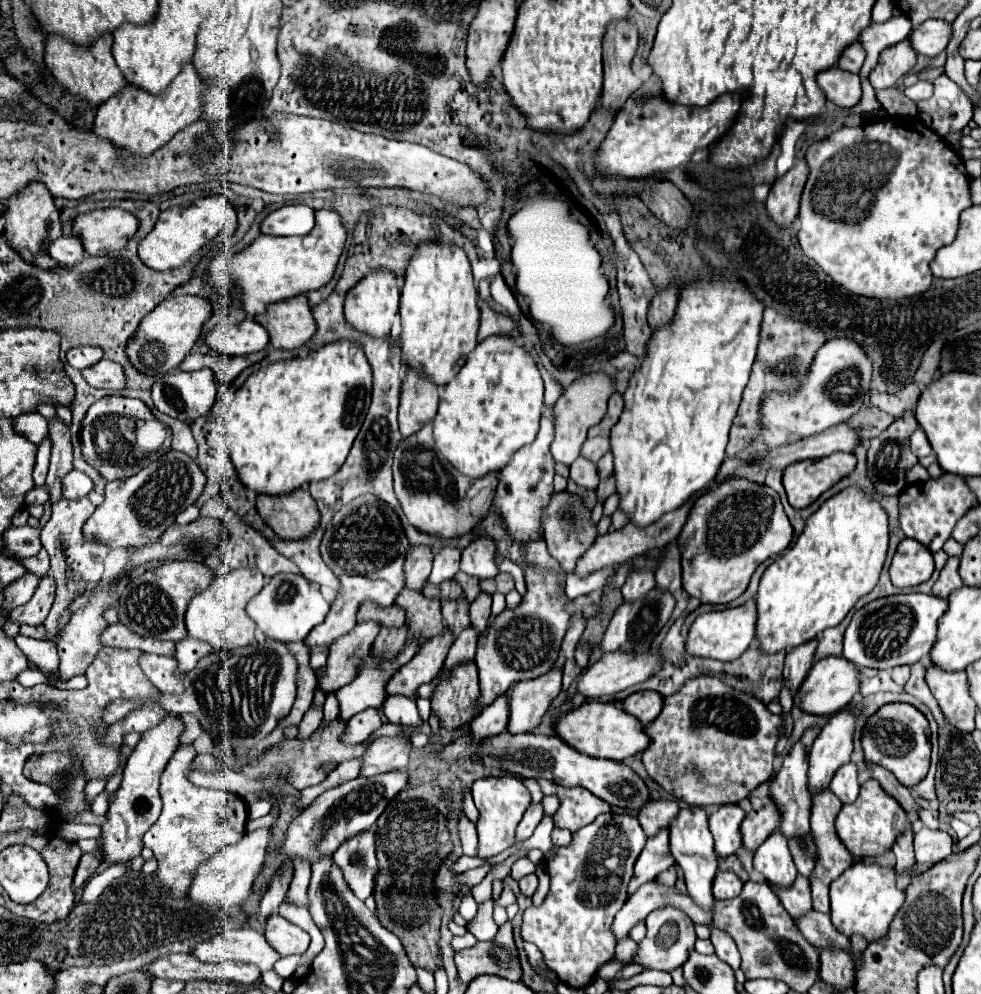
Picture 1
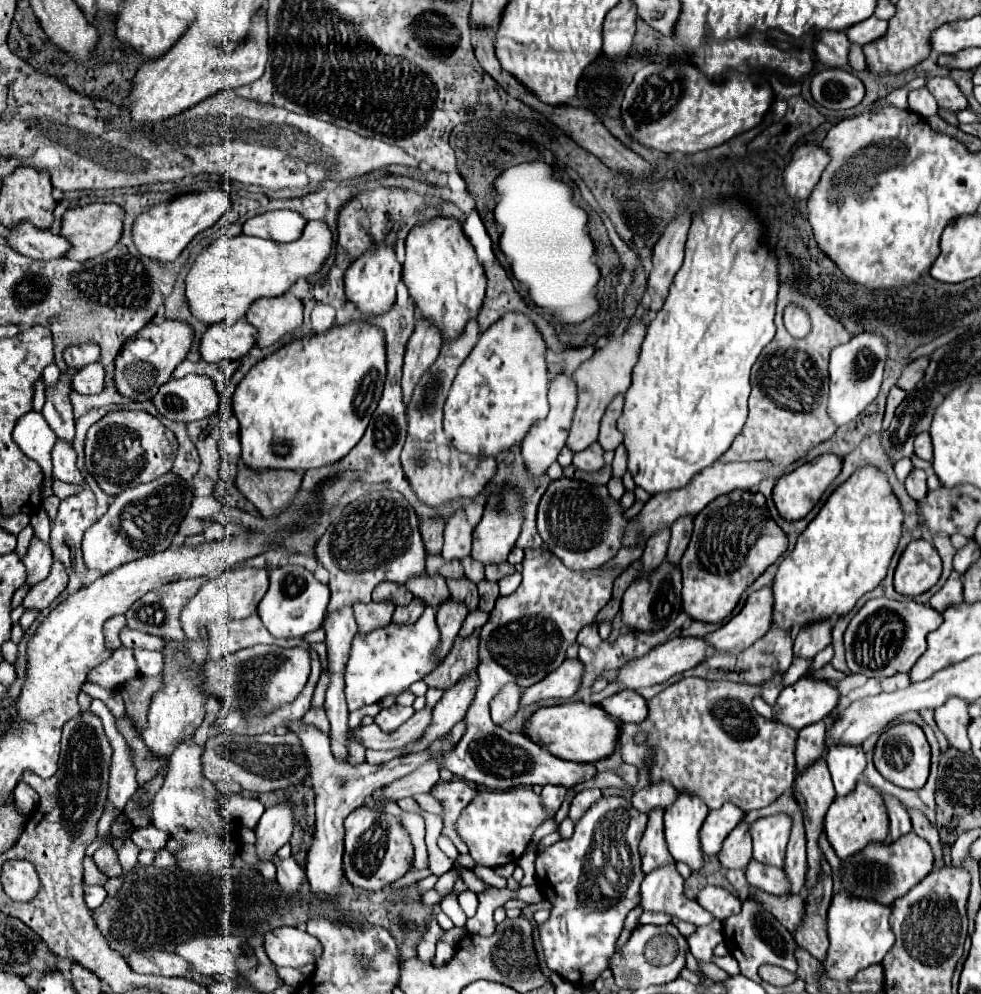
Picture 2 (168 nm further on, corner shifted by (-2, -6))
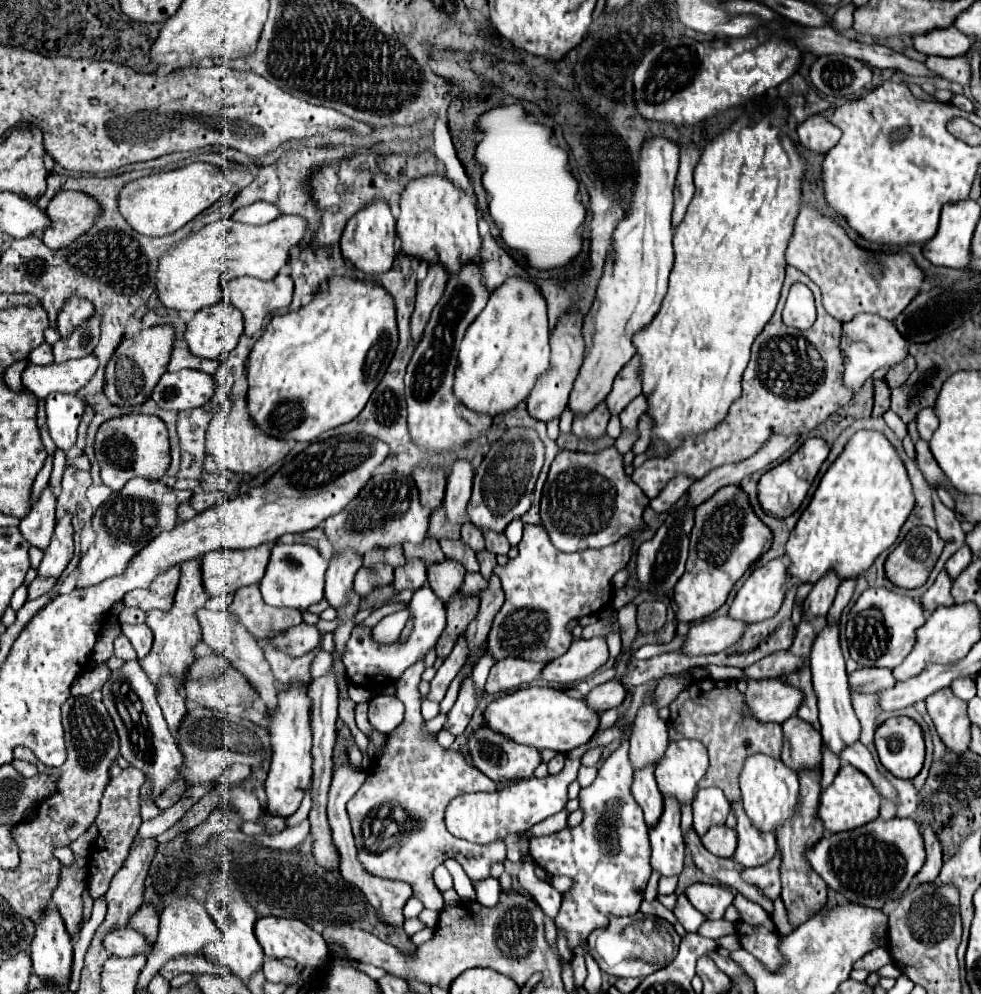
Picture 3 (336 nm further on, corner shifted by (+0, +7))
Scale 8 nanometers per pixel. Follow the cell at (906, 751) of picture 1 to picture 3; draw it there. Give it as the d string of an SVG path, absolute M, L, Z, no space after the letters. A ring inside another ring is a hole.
M891 717L879 725L875 747L881 765L899 779L913 779L923 767L923 733L909 717Z

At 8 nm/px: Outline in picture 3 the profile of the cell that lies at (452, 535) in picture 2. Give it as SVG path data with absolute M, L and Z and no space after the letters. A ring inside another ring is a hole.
M457 459L453 463L453 469L447 477L447 489L445 489L445 511L451 523L463 525L467 521L467 503L471 499L471 483L473 483L473 467L467 459Z

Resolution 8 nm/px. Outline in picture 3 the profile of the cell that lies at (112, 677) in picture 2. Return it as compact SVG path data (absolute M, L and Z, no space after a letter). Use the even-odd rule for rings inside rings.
M119 635L119 637L115 639L115 657L123 659L123 661L129 661L129 659L135 659L135 657L137 657L133 645L129 643L129 639L127 639L125 635Z

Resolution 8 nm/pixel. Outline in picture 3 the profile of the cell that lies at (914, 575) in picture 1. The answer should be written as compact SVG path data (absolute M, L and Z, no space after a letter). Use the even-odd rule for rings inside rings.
M913 527L885 561L887 579L901 589L917 589L933 571L943 539L929 527Z

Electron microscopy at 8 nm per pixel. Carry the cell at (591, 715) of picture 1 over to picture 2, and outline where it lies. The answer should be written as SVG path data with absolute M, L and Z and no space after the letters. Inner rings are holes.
M569 702L551 708L537 710L525 726L525 734L537 744L545 746L551 754L571 762L599 762L613 754L621 736L621 722L611 718L601 706L589 706L585 702Z

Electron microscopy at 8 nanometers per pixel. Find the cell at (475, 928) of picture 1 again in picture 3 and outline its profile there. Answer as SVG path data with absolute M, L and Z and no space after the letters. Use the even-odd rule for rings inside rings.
M417 661L417 665L405 669L397 683L393 683L395 697L405 705L405 719L389 733L383 757L371 761L371 773L361 789L349 799L347 813L359 849L359 861L365 869L377 877L409 883L413 895L425 905L425 909L437 911L443 907L443 895L433 883L435 867L450 857L460 863L472 882L485 879L489 877L489 867L493 863L505 861L505 843L495 841L493 845L473 845L455 839L445 829L443 817L453 797L469 791L497 791L497 783L485 777L475 765L469 765L459 751L443 749L435 735L423 729L425 719L421 717L419 693L423 671L425 663Z

